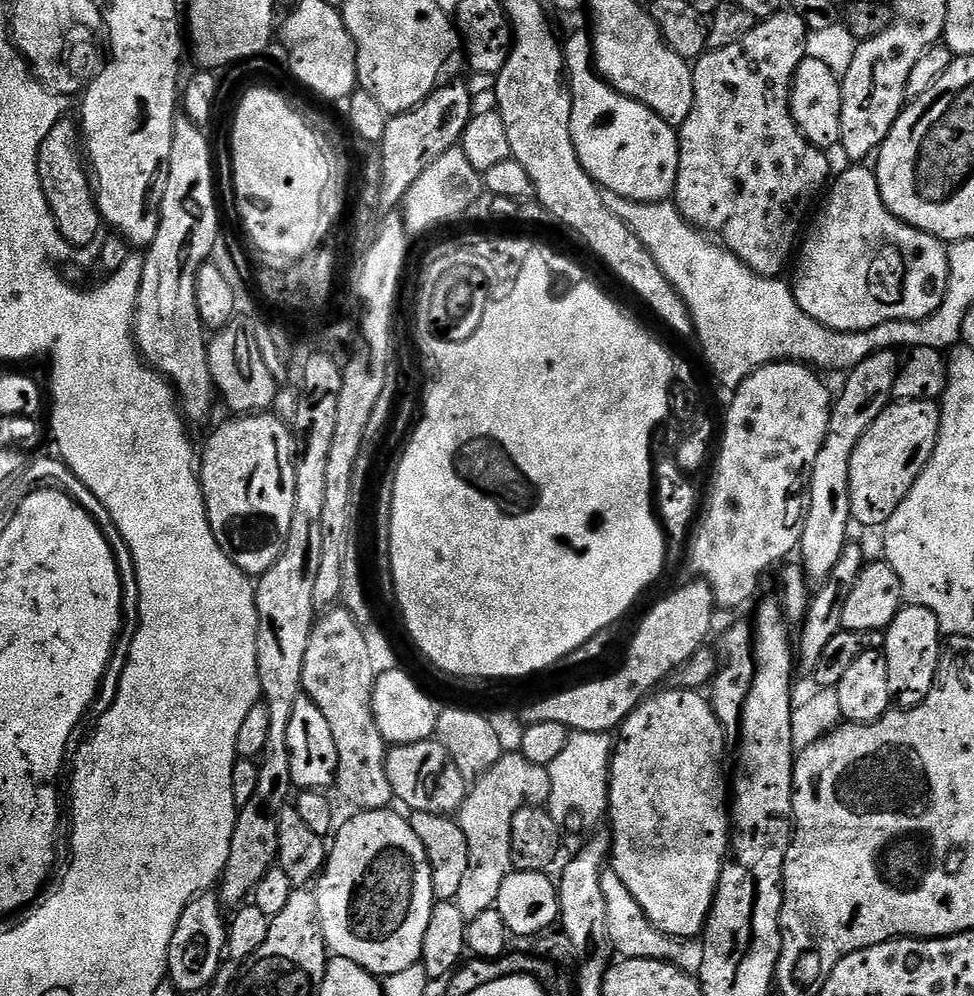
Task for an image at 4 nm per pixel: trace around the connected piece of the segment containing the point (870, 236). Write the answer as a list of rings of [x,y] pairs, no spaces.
[[[848,167],[852,168],[831,181],[824,209],[817,214],[812,229],[803,233],[794,260],[796,273],[790,279],[798,306],[822,326],[839,332],[865,332],[887,320],[921,320],[934,314],[942,306],[942,298],[946,298],[948,248],[940,237],[904,223],[884,207],[871,167]]]

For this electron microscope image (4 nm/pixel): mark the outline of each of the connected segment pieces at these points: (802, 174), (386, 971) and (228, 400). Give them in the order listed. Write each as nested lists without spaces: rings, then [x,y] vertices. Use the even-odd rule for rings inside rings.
[[[781,10],[768,17],[767,20],[759,21],[756,28],[750,30],[750,34],[746,34],[746,38],[742,38],[742,42],[734,42],[734,46],[713,48],[705,52],[699,60],[695,61],[692,68],[694,106],[690,110],[690,118],[686,118],[686,122],[678,129],[680,157],[678,158],[678,178],[676,179],[676,191],[674,193],[676,209],[682,213],[685,220],[693,228],[699,228],[701,232],[709,237],[722,242],[723,247],[734,253],[751,272],[756,272],[760,276],[776,278],[781,275],[780,271],[787,264],[789,267],[790,261],[797,251],[798,241],[802,236],[800,223],[803,222],[804,215],[807,214],[808,207],[812,204],[812,199],[820,191],[820,195],[825,191],[830,180],[830,175],[828,176],[829,153],[823,148],[816,148],[812,145],[800,133],[800,127],[796,125],[792,117],[792,79],[800,63],[806,59],[808,33],[806,22],[802,22],[802,18],[798,18],[798,14],[794,14],[790,10]]]
[[[381,810],[378,812],[362,812],[357,811],[353,820],[348,820],[335,833],[336,841],[331,841],[328,859],[324,866],[324,871],[318,877],[318,883],[315,885],[314,891],[318,898],[318,914],[320,915],[320,925],[322,926],[322,934],[324,935],[324,943],[328,946],[329,953],[341,956],[342,958],[350,958],[350,962],[358,962],[358,966],[362,966],[371,972],[377,978],[387,978],[394,974],[399,974],[401,970],[410,970],[410,966],[420,963],[420,955],[422,954],[422,938],[426,938],[426,926],[430,926],[430,914],[432,906],[436,900],[436,895],[432,889],[432,879],[430,878],[430,862],[426,858],[426,850],[422,846],[422,842],[418,838],[418,834],[414,834],[414,830],[407,822],[407,819],[393,810]]]
[[[244,322],[227,324],[208,340],[208,365],[215,391],[232,414],[264,414],[275,402],[278,383],[267,370],[255,344],[253,329]]]

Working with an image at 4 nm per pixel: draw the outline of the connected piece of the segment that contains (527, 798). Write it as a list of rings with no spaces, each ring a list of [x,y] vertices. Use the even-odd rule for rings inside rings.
[[[516,750],[501,756],[494,766],[490,766],[490,770],[486,770],[486,774],[478,777],[469,787],[458,813],[460,829],[462,834],[466,834],[468,869],[454,901],[464,916],[471,918],[495,908],[498,889],[513,871],[510,854],[512,816],[529,806],[547,805],[550,790],[547,768],[530,762]]]

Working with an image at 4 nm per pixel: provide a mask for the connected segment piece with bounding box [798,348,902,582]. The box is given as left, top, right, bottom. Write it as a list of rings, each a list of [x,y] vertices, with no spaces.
[[[890,348],[870,354],[870,358],[858,362],[858,366],[847,373],[848,381],[835,397],[830,426],[826,430],[822,450],[818,450],[818,458],[814,458],[812,475],[806,484],[806,511],[798,560],[809,581],[823,582],[830,570],[834,570],[845,544],[849,543],[848,524],[853,523],[850,510],[850,458],[862,434],[866,434],[868,427],[892,400],[901,363],[901,353]]]

